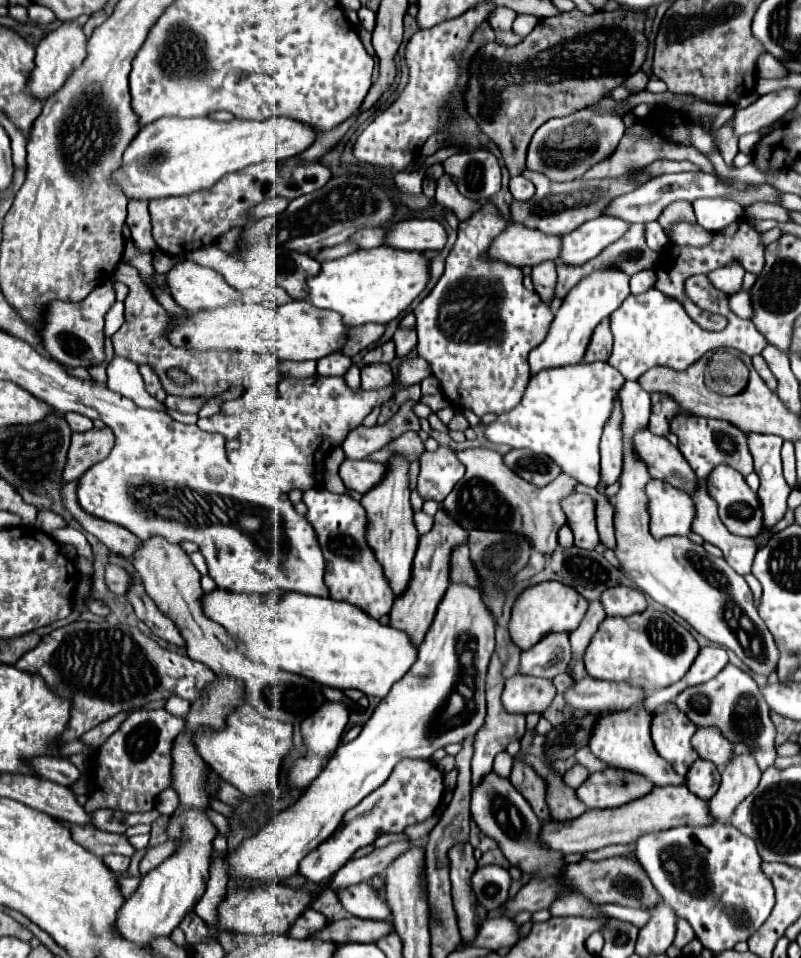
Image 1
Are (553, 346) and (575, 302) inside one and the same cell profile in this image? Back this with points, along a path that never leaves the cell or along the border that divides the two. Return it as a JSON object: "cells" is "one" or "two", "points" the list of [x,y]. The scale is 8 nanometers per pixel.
{"cells":"one","points":[[560,324]]}

